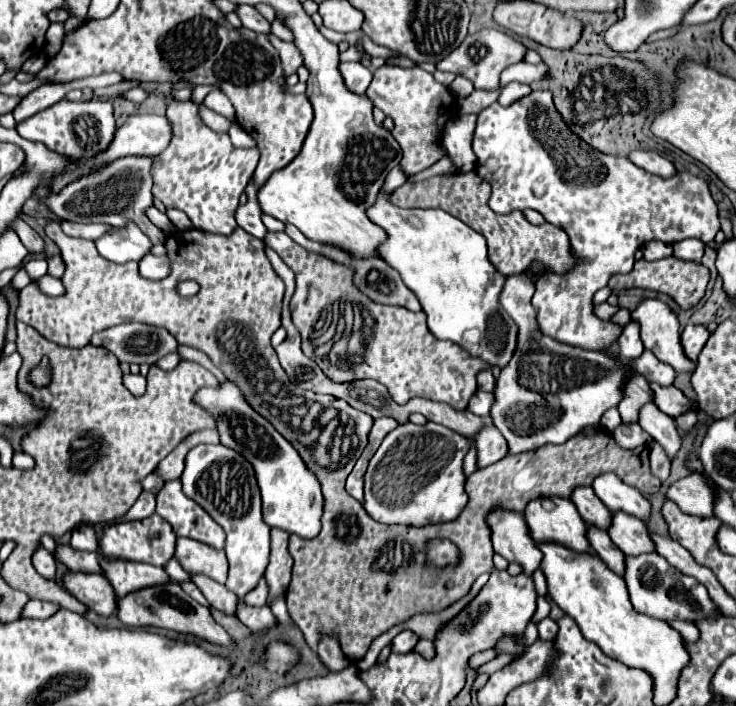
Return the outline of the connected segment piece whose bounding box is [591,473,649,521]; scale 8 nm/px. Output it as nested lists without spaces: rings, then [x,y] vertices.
[[[603,473],[597,475],[591,483],[595,495],[607,505],[611,511],[625,511],[633,517],[639,517],[641,521],[649,517],[649,503],[643,499],[643,495],[625,485],[615,473]]]

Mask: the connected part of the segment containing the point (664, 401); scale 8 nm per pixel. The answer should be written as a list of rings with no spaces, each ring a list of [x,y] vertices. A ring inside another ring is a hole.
[[[649,383],[651,387],[651,393],[655,395],[655,405],[667,413],[669,417],[677,417],[679,413],[687,411],[689,409],[695,409],[697,411],[697,405],[695,401],[691,401],[689,397],[685,397],[679,389],[675,389],[673,385],[671,387],[659,387],[657,383]]]

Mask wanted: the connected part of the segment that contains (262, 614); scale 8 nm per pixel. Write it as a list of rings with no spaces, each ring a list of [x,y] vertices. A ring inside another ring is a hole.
[[[241,599],[237,603],[239,603],[237,619],[245,627],[249,627],[251,631],[261,631],[261,629],[277,625],[277,619],[273,617],[273,613],[271,613],[271,609],[267,605],[263,605],[263,607],[251,607],[251,605],[245,605]]]

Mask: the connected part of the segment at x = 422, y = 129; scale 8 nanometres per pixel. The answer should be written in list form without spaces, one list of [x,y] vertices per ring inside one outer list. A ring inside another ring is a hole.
[[[383,65],[373,73],[367,97],[395,123],[391,135],[401,145],[403,157],[399,161],[399,167],[403,169],[405,175],[415,175],[447,155],[445,147],[441,145],[441,135],[445,123],[457,115],[457,103],[453,93],[445,85],[437,83],[431,73],[419,67],[403,69],[403,67]]]

